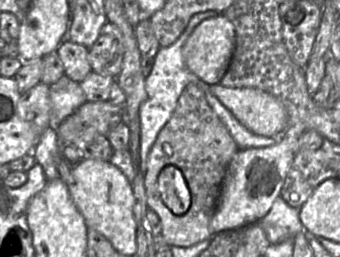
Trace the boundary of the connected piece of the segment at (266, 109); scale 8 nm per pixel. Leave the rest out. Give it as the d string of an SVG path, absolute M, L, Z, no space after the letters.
M211 84L210 91L252 133L277 137L286 128L287 111L280 99L258 88L227 88Z

